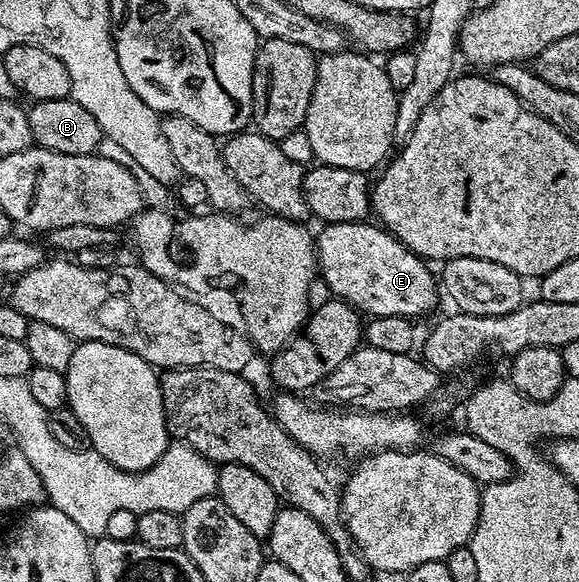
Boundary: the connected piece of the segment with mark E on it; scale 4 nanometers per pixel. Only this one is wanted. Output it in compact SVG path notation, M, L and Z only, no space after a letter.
M362 221L360 223L327 223L324 224L316 232L315 235L315 246L317 248L317 266L319 268L320 278L325 278L325 283L330 287L332 294L338 299L343 299L345 302L350 303L353 307L357 308L358 312L364 313L366 316L372 317L374 315L382 315L383 317L399 317L400 315L407 315L410 317L418 317L425 310L433 307L437 303L437 295L439 299L439 283L433 275L429 272L430 264L426 260L422 259L421 256L416 255L414 251L410 251L408 247L405 247L400 243L394 235L390 235L384 227L380 225L374 225L372 227L369 221Z

